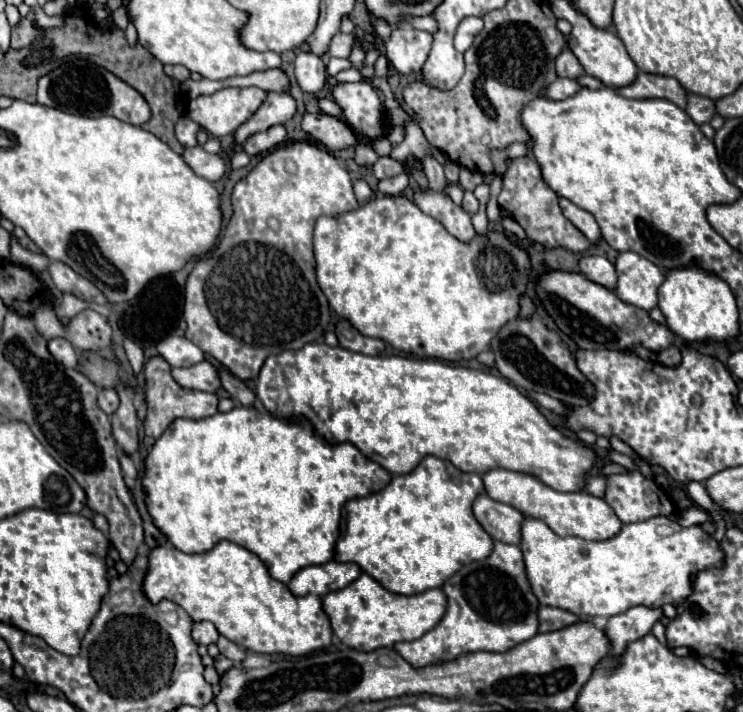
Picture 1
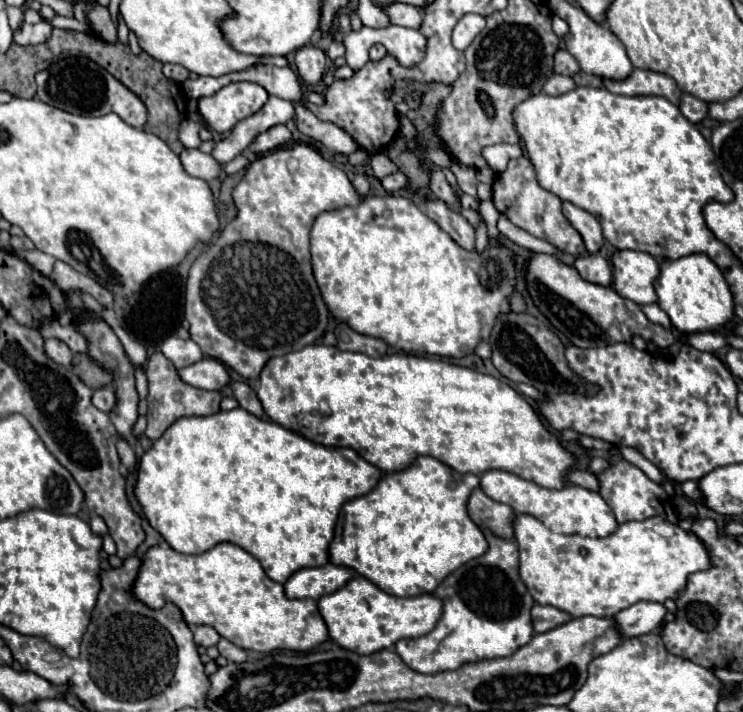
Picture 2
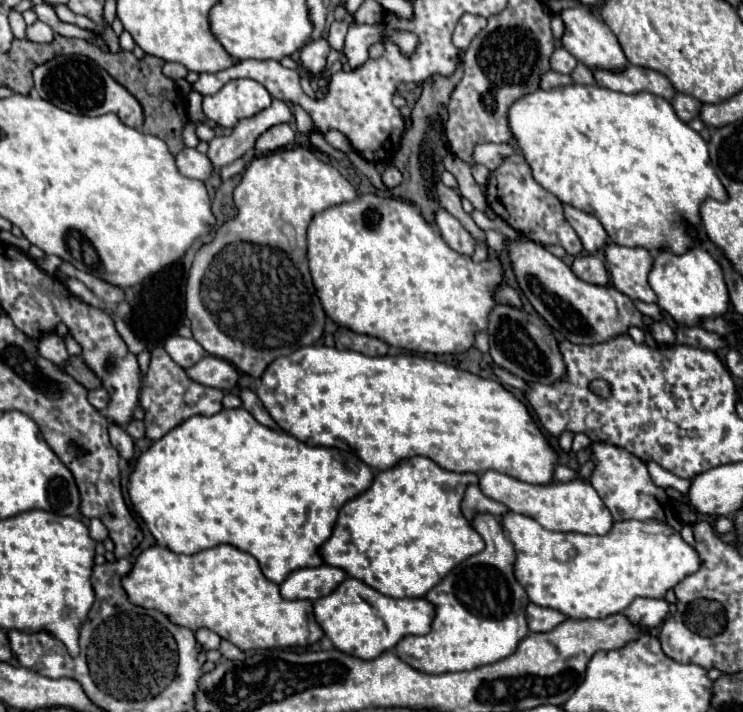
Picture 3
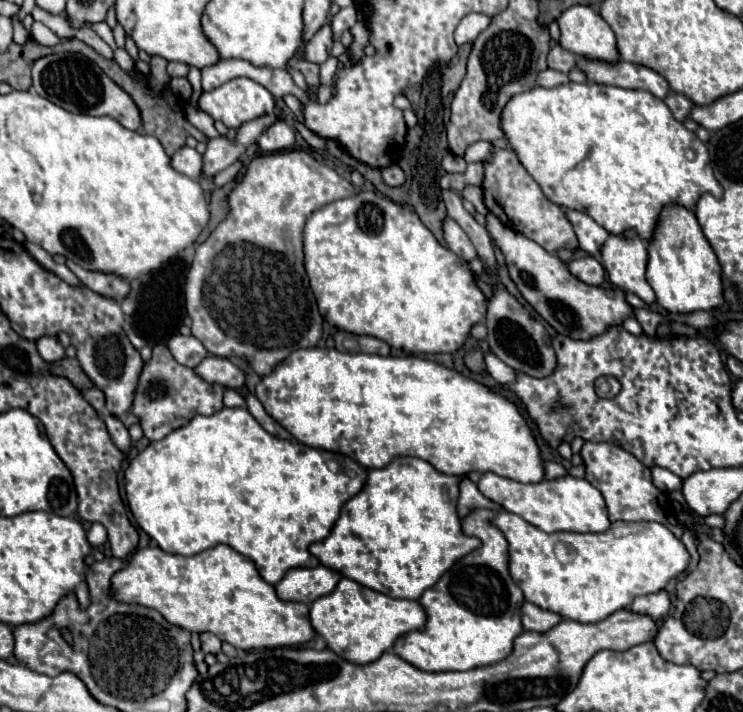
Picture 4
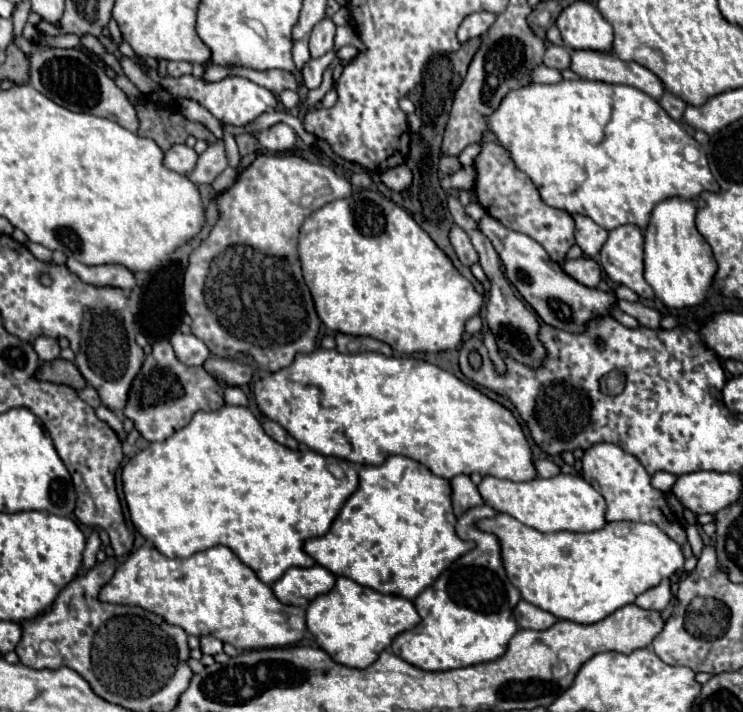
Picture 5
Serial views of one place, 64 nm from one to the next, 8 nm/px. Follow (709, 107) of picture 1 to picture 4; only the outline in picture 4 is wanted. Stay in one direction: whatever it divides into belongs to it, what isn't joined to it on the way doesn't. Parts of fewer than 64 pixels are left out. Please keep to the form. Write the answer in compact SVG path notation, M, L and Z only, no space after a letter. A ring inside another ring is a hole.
M670 92L664 102L666 102L666 106L670 108L670 112L674 114L674 118L680 120L680 122L684 122L684 120L690 116L690 110L694 108L694 102L692 102L690 98L686 98L684 94L674 94L674 92Z

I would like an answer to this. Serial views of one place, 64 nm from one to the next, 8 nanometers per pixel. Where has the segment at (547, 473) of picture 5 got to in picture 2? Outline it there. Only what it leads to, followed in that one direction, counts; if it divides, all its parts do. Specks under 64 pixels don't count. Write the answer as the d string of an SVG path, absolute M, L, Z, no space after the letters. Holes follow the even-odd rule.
M574 470L568 474L568 480L582 486L582 488L588 488L588 490L594 490L598 492L600 490L600 482L596 478L596 474L590 474L590 472L582 472L582 470Z

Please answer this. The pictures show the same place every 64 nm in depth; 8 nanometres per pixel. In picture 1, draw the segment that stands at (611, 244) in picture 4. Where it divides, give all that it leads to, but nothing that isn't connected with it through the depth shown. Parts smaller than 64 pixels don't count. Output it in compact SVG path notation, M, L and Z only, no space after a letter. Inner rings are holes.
M622 252L616 258L618 286L616 294L626 304L642 310L652 310L658 304L658 288L664 282L664 274L650 260L636 252Z

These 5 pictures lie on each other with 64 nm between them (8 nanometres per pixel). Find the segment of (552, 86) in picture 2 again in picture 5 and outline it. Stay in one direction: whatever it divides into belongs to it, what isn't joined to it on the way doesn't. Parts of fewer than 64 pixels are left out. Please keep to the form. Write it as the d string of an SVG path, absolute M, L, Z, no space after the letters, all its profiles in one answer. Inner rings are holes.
M538 66L538 68L534 70L532 78L534 78L534 82L538 82L538 84L556 84L556 82L562 80L562 74L560 74L558 70L554 70L554 68Z

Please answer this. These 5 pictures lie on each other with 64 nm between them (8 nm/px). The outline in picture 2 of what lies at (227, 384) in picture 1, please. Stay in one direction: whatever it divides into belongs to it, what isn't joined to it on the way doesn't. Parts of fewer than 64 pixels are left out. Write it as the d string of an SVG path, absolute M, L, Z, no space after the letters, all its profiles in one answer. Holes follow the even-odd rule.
M230 380L230 388L234 392L234 398L240 402L240 406L248 412L252 412L254 416L264 416L264 410L262 410L262 404L256 396L256 392L244 384L244 382L238 382L238 380Z

